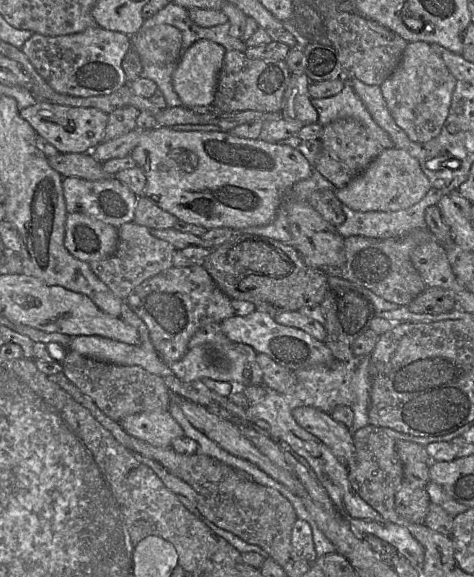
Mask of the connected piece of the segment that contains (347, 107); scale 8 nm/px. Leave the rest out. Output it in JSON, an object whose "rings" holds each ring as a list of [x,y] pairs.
{"rings":[[[346,83],[344,88],[333,96],[312,98],[311,104],[318,113],[317,122],[321,126],[339,119],[352,118],[360,122],[384,149],[394,147],[389,135],[374,122],[350,83]]]}

